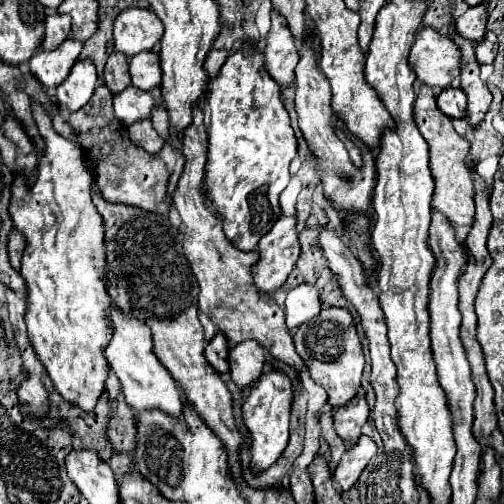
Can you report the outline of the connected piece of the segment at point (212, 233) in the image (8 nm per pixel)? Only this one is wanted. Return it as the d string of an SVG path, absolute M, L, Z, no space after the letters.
M201 110L193 114L193 122L185 128L183 134L183 152L187 156L183 174L179 178L177 190L173 192L173 204L177 212L181 214L181 220L185 222L185 242L189 246L183 246L185 257L189 260L191 269L199 284L200 292L198 305L201 312L221 330L221 334L228 340L230 348L233 348L241 340L253 338L261 346L271 348L271 354L289 366L299 366L295 370L301 370L305 364L297 356L293 338L287 332L285 314L269 296L261 298L257 290L253 290L253 282L249 282L249 268L259 260L258 249L251 252L243 252L235 248L231 242L225 242L221 238L223 234L223 220L217 218L213 210L205 204L205 164L207 164L207 130L203 126Z

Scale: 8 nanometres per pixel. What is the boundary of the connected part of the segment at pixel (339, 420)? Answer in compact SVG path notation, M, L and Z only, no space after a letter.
M357 394L353 400L349 400L345 406L337 408L335 412L335 430L341 436L341 440L355 444L361 436L361 428L369 418L369 404L363 394Z

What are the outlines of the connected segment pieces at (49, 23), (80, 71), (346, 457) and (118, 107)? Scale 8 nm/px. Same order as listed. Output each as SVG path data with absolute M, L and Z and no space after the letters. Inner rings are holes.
M61 12L47 14L45 16L45 40L39 48L51 50L51 48L59 46L69 34L71 34L71 22L69 22L67 14L61 14Z
M89 58L77 60L69 76L57 86L57 100L61 106L69 108L69 112L75 112L85 102L89 102L95 88L97 88L97 70L93 60Z
M361 436L359 442L343 454L339 466L333 472L333 480L339 492L347 492L351 486L355 486L355 482L359 480L361 472L375 456L375 452L377 452L375 442L369 436Z
M127 86L123 92L113 96L113 110L115 116L125 124L133 124L135 120L143 120L149 116L151 108L155 106L149 92L137 90L135 86Z

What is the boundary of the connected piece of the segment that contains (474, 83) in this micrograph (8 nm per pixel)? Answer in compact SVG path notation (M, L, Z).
M453 34L453 42L457 44L457 48L461 52L461 76L459 78L461 78L461 90L469 98L469 104L467 104L469 126L475 128L489 112L491 92L487 90L485 82L479 78L479 64L475 60L473 42L469 42L457 34Z

